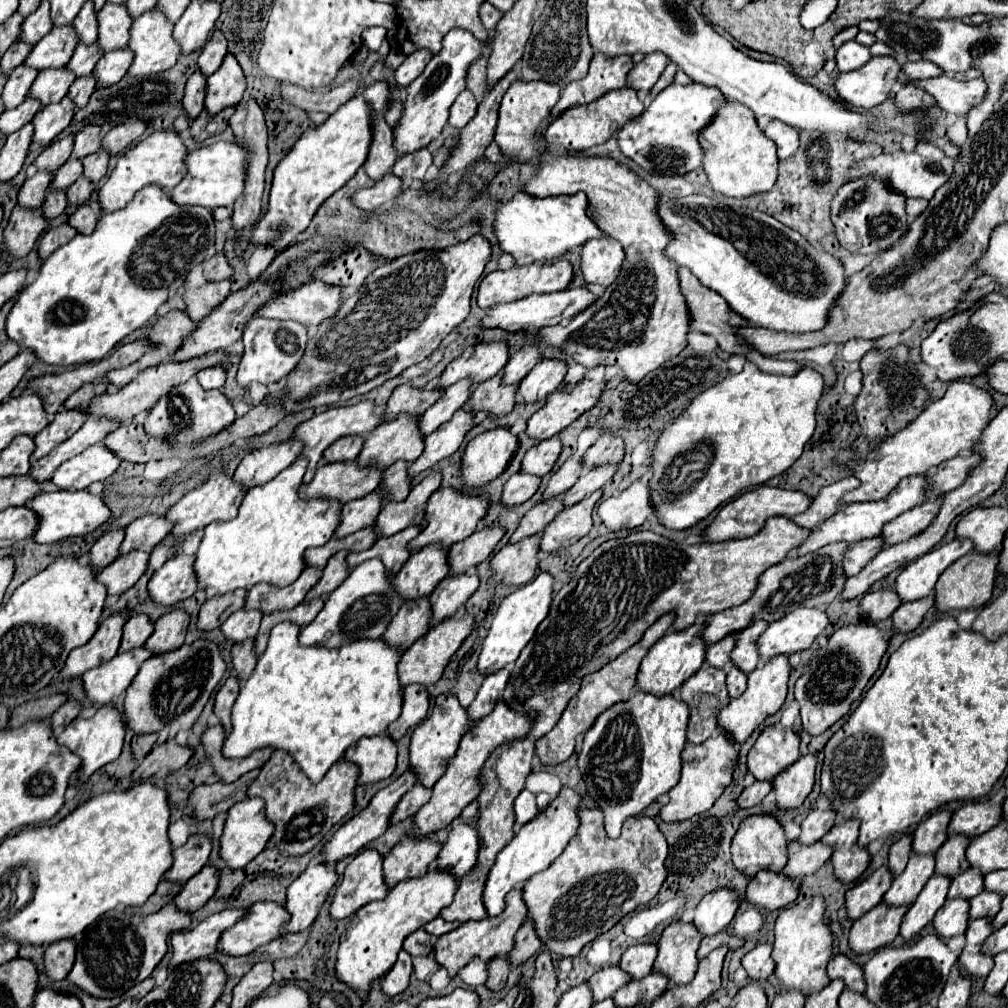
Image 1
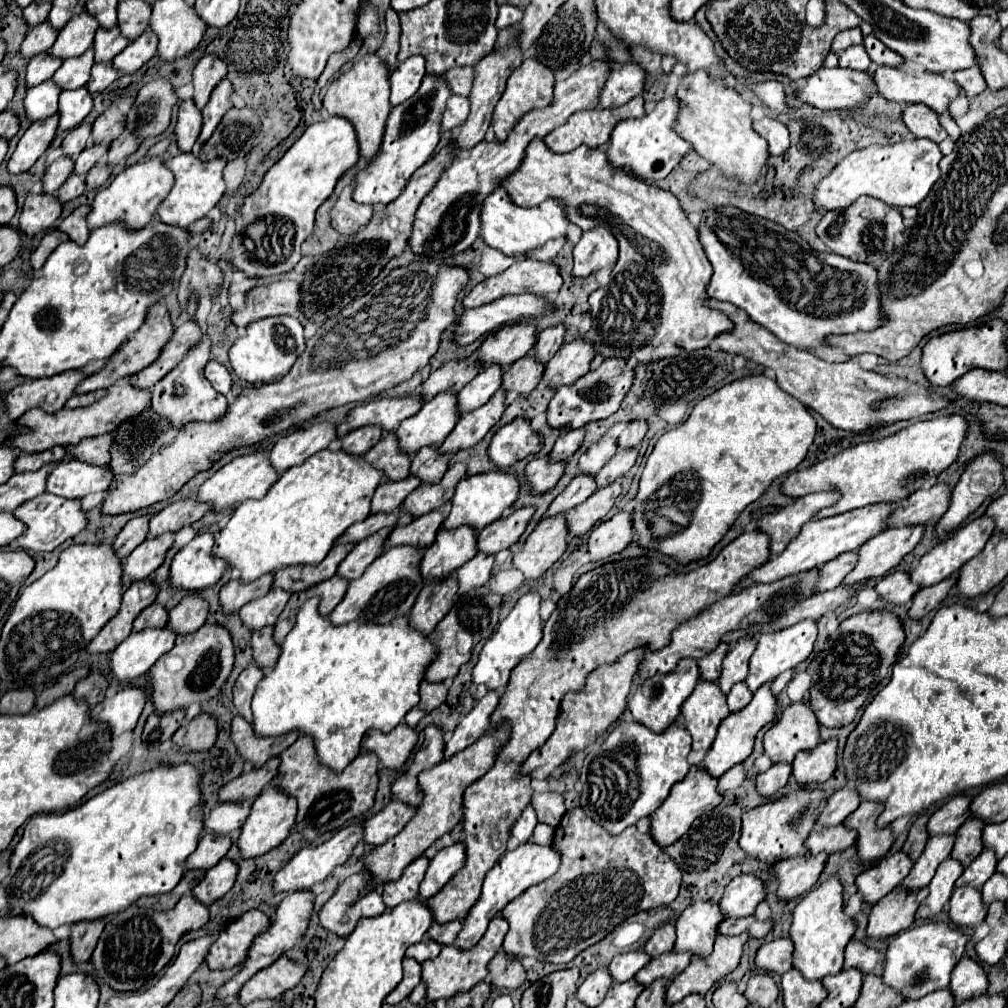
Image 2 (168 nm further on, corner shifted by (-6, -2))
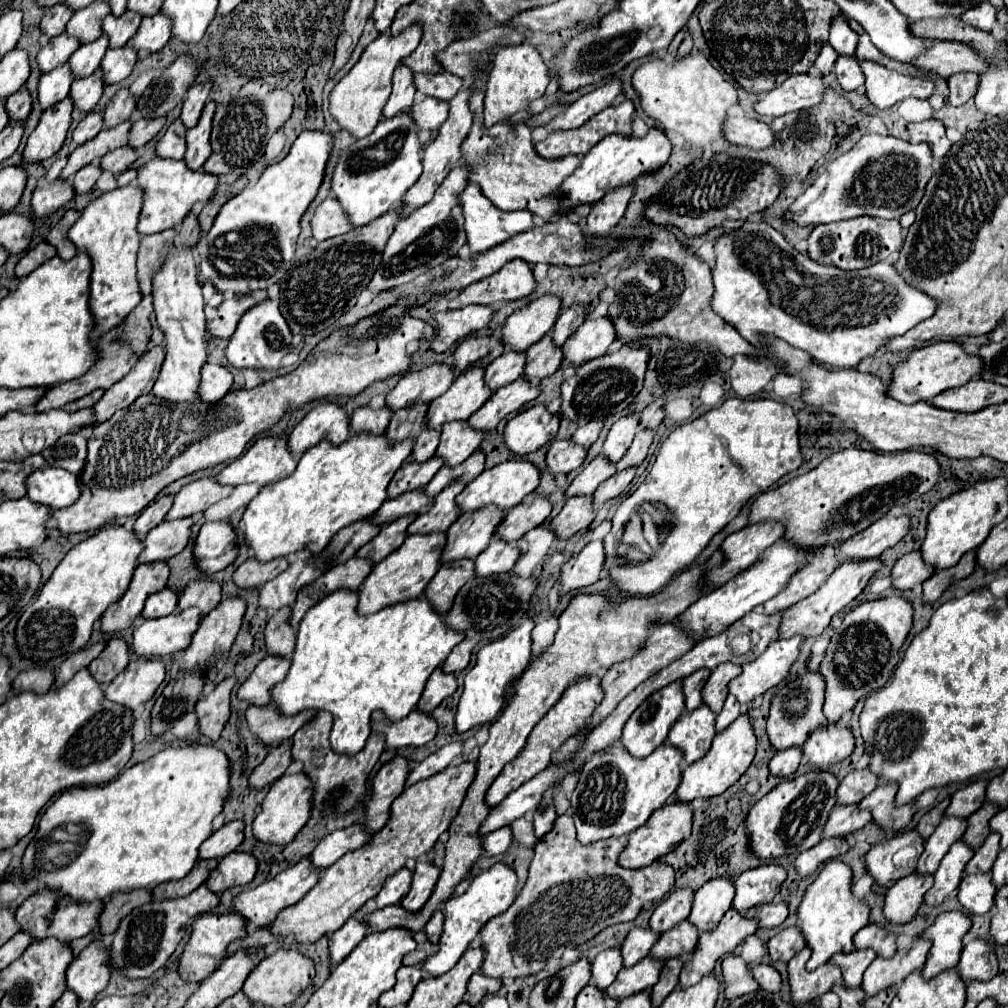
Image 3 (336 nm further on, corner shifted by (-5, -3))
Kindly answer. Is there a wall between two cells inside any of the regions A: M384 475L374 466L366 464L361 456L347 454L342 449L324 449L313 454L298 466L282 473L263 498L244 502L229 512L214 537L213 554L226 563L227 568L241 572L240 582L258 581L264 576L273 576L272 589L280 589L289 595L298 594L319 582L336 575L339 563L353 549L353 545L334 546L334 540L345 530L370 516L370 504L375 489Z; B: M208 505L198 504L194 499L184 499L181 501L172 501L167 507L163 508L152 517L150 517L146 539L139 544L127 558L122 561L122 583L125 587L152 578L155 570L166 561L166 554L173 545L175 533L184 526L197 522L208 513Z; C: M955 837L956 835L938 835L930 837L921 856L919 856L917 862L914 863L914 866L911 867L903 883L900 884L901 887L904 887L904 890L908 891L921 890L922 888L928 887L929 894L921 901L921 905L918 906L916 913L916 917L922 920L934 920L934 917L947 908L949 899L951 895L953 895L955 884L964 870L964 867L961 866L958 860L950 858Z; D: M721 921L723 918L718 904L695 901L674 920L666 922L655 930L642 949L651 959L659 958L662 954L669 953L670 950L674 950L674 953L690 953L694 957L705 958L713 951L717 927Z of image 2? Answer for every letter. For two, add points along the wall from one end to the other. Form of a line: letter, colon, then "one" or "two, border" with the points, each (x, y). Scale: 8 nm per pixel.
A: two, border (332, 546), (319, 564), (291, 565), (281, 568), (273, 576)
B: two, border (174, 533), (168, 532), (159, 534), (151, 539), (145, 539)
C: two, border (949, 857), (936, 868), (928, 886)
D: two, border (674, 920), (674, 935), (673, 949)

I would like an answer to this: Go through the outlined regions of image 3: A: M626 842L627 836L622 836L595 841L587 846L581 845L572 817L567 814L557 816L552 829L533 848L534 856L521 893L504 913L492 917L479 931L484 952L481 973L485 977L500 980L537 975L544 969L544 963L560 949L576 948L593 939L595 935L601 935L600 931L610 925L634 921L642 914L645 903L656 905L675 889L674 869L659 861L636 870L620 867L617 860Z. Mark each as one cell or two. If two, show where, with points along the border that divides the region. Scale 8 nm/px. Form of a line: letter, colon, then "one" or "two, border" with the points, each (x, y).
A: one

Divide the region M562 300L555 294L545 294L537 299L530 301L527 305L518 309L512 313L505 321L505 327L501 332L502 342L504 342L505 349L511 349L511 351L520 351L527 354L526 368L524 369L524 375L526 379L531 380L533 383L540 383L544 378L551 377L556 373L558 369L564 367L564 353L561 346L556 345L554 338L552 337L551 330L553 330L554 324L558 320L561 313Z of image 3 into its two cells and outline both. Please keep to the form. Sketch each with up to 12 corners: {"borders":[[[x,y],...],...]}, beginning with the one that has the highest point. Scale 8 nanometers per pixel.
{"borders":[[[545,294],[512,313],[505,349],[525,352],[553,330],[562,300]],[[551,332],[525,353],[524,375],[533,383],[564,367]]]}

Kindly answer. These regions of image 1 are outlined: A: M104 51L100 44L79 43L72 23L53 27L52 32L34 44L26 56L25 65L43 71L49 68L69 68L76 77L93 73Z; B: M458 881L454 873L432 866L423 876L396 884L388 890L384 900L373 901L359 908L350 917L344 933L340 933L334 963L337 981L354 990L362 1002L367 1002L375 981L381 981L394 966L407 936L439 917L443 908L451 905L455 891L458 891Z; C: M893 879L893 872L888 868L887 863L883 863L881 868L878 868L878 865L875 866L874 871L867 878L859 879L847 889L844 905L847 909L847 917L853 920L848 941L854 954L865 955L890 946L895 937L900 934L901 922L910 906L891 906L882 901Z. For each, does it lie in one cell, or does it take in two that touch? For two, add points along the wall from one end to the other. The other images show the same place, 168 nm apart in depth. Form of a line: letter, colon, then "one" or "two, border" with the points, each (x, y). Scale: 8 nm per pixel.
A: two, border (78, 42), (72, 54), (66, 66)
B: one
C: two, border (882, 901), (879, 901), (853, 921)

